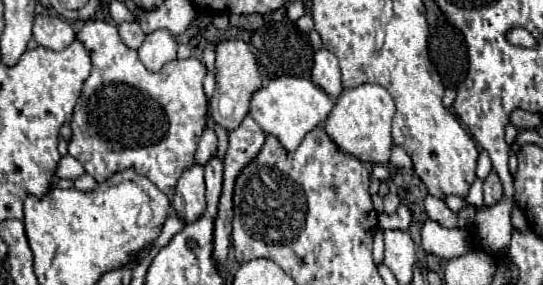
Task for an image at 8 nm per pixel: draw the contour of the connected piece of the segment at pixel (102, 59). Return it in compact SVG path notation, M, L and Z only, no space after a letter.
M88 21L88 23L84 23L84 27L82 27L80 33L76 35L76 39L80 39L80 41L84 43L84 47L90 51L90 57L92 57L92 73L90 73L90 77L86 79L86 83L84 83L84 87L82 87L82 95L80 95L76 107L74 107L74 115L72 115L72 123L70 123L70 125L72 125L72 141L68 143L68 153L70 153L74 159L78 159L78 161L84 165L86 173L92 175L98 183L106 181L112 173L124 171L124 169L128 169L128 167L134 167L140 175L146 175L162 193L172 195L180 173L182 173L186 167L190 167L190 157L192 157L192 163L194 163L194 153L196 153L196 149L198 149L198 141L200 141L202 131L204 131L204 127L206 127L206 119L208 119L208 99L206 99L204 87L202 87L204 75L206 75L206 65L204 65L202 61L190 57L190 59L176 59L176 61L170 61L170 63L166 63L158 73L150 73L150 71L142 65L142 61L138 59L138 53L122 43L122 39L120 39L120 35L118 35L118 27L112 25L112 23L108 23L108 21Z

